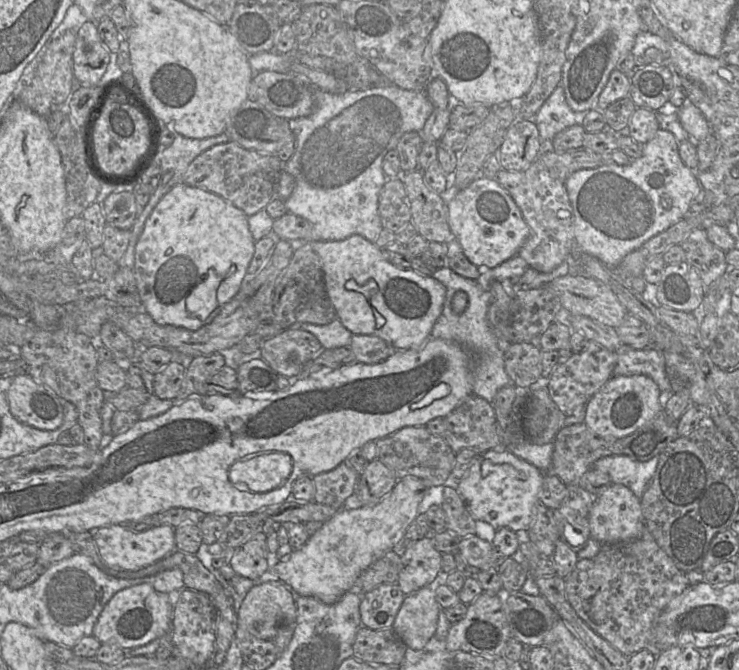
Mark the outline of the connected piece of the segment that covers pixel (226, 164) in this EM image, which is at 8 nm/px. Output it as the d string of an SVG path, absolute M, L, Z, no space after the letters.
M229 141L217 144L197 156L188 166L182 182L225 198L249 217L265 209L276 196L282 166L276 154L248 150Z

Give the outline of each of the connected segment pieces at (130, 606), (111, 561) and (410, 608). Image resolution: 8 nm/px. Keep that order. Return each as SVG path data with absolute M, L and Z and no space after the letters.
M138 583L113 595L100 613L92 635L101 643L113 642L126 650L142 646L170 631L172 609L169 594L156 591L149 583Z
M115 524L100 527L93 537L103 564L112 569L136 571L163 559L176 548L174 528L169 525L134 531L128 526Z
M428 585L406 595L395 617L392 629L408 649L421 650L435 636L441 610L435 589Z

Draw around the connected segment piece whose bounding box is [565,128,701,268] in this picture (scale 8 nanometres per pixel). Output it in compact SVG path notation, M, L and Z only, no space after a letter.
M660 128L644 145L642 155L629 164L609 163L574 172L566 180L565 186L573 212L575 244L581 252L608 267L616 268L629 253L677 223L689 212L691 201L701 190L696 178L697 172L700 171L689 169L681 160L679 143L674 135Z

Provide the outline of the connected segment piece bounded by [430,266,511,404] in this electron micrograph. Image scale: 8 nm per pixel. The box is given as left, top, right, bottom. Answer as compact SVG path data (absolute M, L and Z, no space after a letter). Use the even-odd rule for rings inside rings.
M448 266L432 269L433 278L442 283L446 288L445 300L440 316L433 325L430 337L458 343L469 358L472 372L472 394L479 396L492 404L498 391L511 385L511 380L504 368L503 353L488 320L488 308L491 301L491 293L484 290L478 281L464 278ZM457 291L467 294L468 304L461 313L455 313L452 308L452 298Z

